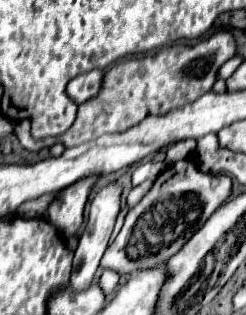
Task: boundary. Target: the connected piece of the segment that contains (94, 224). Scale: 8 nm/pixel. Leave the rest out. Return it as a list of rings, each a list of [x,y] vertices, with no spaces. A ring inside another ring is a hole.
[[[112,183],[112,185],[104,187],[102,191],[98,191],[98,195],[94,197],[94,201],[90,205],[90,219],[86,223],[84,233],[80,235],[78,249],[76,249],[76,255],[74,255],[74,267],[72,267],[72,279],[70,279],[70,287],[74,291],[84,291],[94,283],[94,275],[100,267],[100,259],[102,259],[102,255],[104,255],[104,251],[110,243],[110,235],[112,235],[116,217],[120,213],[120,191],[122,191],[120,185]]]

